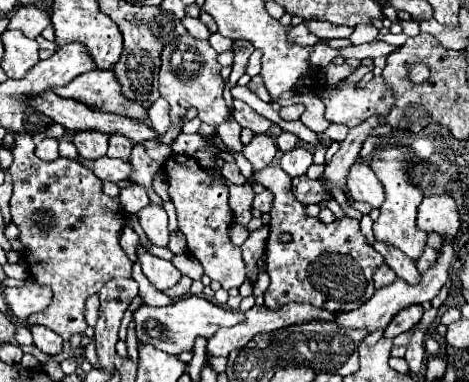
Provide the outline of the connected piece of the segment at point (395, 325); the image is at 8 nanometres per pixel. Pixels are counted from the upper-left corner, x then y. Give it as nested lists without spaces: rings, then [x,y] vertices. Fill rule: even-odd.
[[[411,305],[411,307],[401,309],[401,313],[397,313],[397,315],[391,319],[391,323],[387,325],[385,337],[393,339],[393,337],[397,337],[399,333],[405,333],[405,331],[413,329],[413,327],[421,321],[421,315],[423,315],[423,307],[421,307],[421,305]]]

